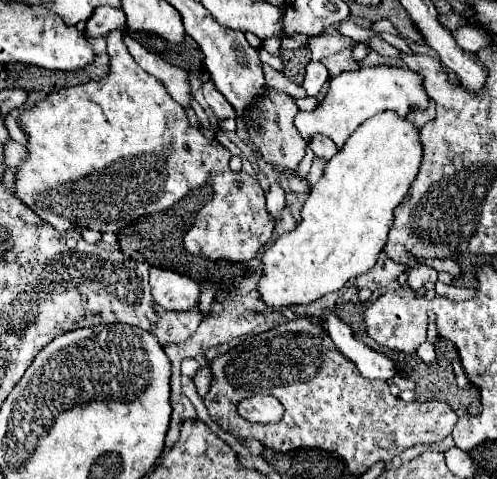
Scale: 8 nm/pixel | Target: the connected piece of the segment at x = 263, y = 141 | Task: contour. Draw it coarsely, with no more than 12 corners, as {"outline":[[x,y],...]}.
{"outline":[[267,91],[243,121],[267,163],[275,163],[297,197],[307,179],[297,163],[307,141],[293,127],[297,105]]}

